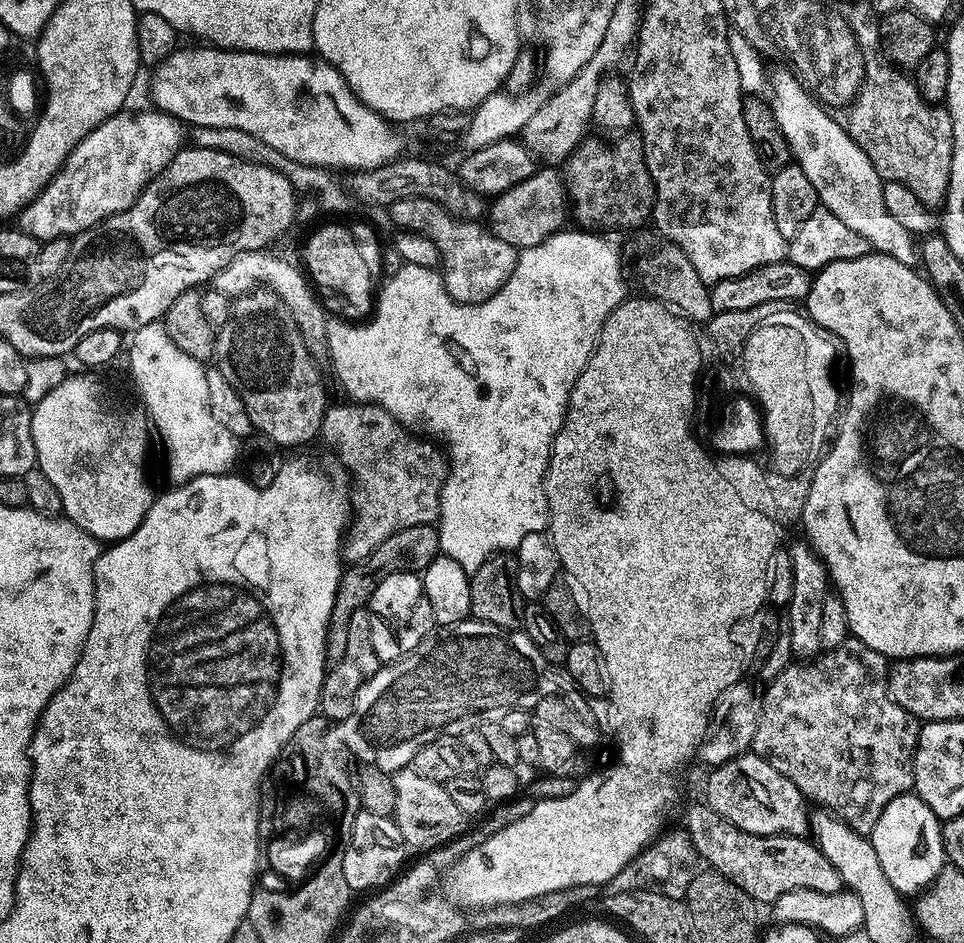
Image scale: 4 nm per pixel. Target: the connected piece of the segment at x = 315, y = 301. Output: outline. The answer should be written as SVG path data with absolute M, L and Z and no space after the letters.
M246 250L239 252L234 258L230 258L230 262L226 262L226 266L222 266L212 276L210 288L214 291L220 291L227 298L243 296L253 287L253 276L256 282L271 288L286 302L286 306L294 314L294 320L298 322L300 333L304 336L307 345L323 345L328 335L328 324L326 319L324 320L323 310L320 309L320 300L315 296L317 293L306 275L305 269L299 263L296 264L291 264L290 261L275 256L272 250Z

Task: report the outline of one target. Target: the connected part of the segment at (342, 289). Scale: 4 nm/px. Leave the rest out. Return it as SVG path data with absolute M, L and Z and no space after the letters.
M328 224L325 228L318 229L309 238L308 245L304 248L302 264L311 283L317 289L329 288L330 291L337 292L340 296L348 296L349 306L360 315L357 317L367 317L373 311L374 288L372 292L372 284L374 284L374 278L370 274L369 267L366 266L363 247L356 244L349 229L344 224L343 226Z

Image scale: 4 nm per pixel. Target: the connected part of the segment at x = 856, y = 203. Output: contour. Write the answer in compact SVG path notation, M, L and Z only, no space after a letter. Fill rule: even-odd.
M780 68L778 70L780 71L772 72L770 76L770 92L771 94L773 92L775 96L771 97L770 107L775 121L778 122L783 136L789 144L791 157L806 174L806 178L809 178L813 183L817 201L824 208L830 210L836 218L841 219L850 230L855 230L862 237L865 237L873 251L895 258L903 265L917 267L919 265L919 249L915 237L889 214L885 204L885 183L874 169L870 158L846 134L844 128L829 115L827 109L806 92L804 85L789 69Z

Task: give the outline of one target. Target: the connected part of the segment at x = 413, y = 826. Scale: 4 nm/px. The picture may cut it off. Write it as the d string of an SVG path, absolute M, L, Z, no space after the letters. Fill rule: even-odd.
M404 766L396 773L392 772L390 777L394 788L394 808L391 817L396 821L409 849L417 848L420 854L425 854L443 847L466 832L466 817L454 806L450 796L446 794L444 785L430 782L430 778L422 778L422 774L418 774L410 766Z

